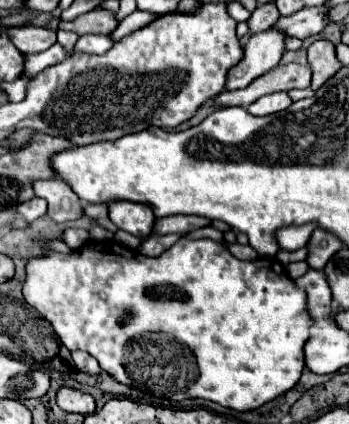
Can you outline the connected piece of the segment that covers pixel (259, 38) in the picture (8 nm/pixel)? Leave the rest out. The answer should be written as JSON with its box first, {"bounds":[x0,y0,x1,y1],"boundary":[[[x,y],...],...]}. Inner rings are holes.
{"bounds":[226,29,284,89],"boundary":[[[274,29],[250,35],[244,57],[236,63],[226,77],[226,89],[244,89],[256,77],[272,70],[284,53],[284,35]]]}

